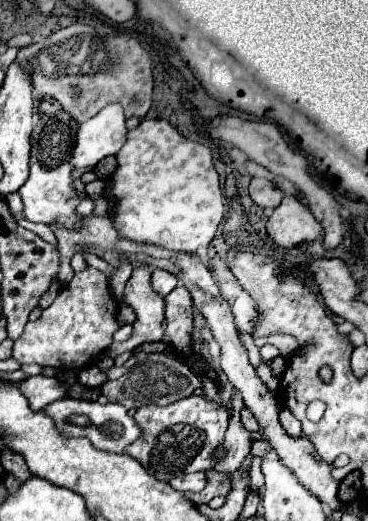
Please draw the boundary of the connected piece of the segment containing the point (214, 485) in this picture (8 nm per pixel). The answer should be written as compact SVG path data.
M212 469L206 471L206 487L198 493L186 493L186 497L190 501L194 501L196 505L202 505L202 503L208 503L210 499L218 497L218 495L226 495L230 491L230 477L222 477L220 473L214 473Z

